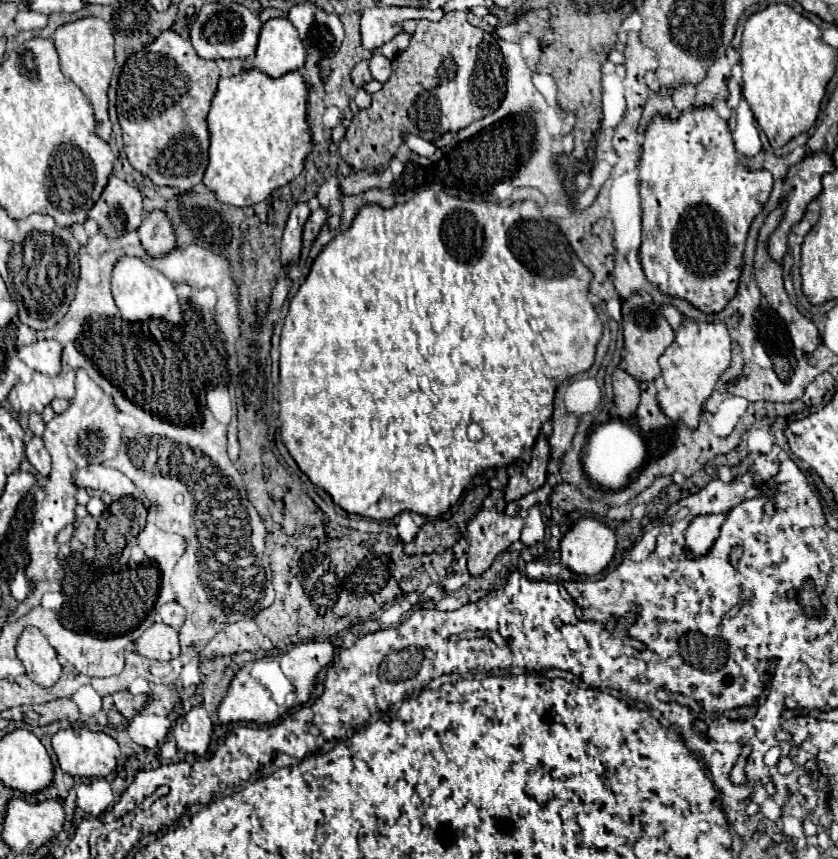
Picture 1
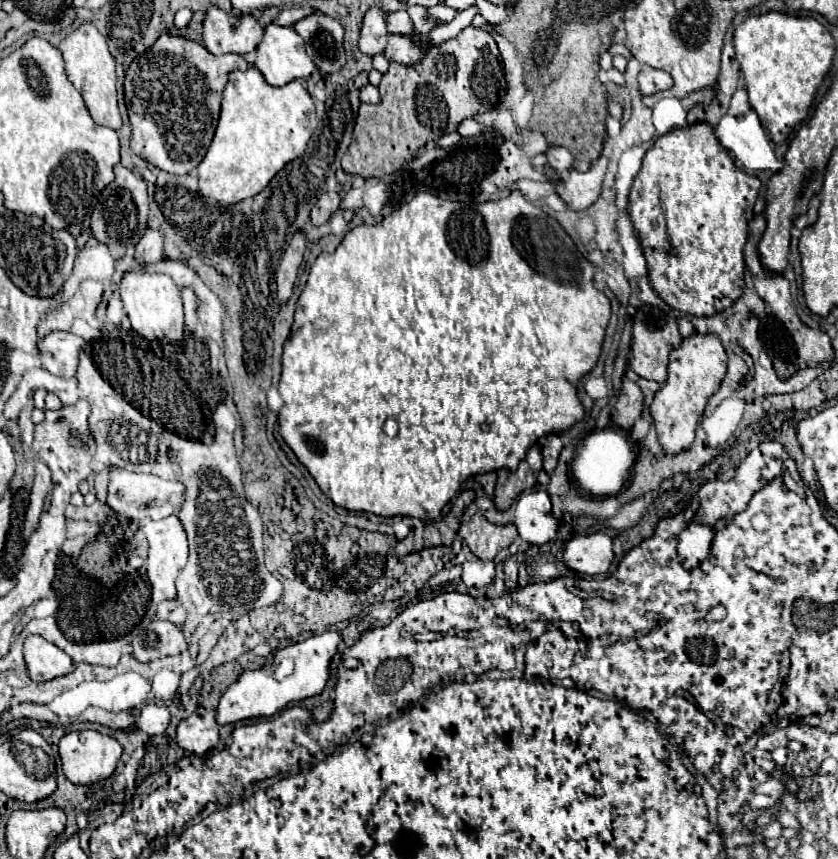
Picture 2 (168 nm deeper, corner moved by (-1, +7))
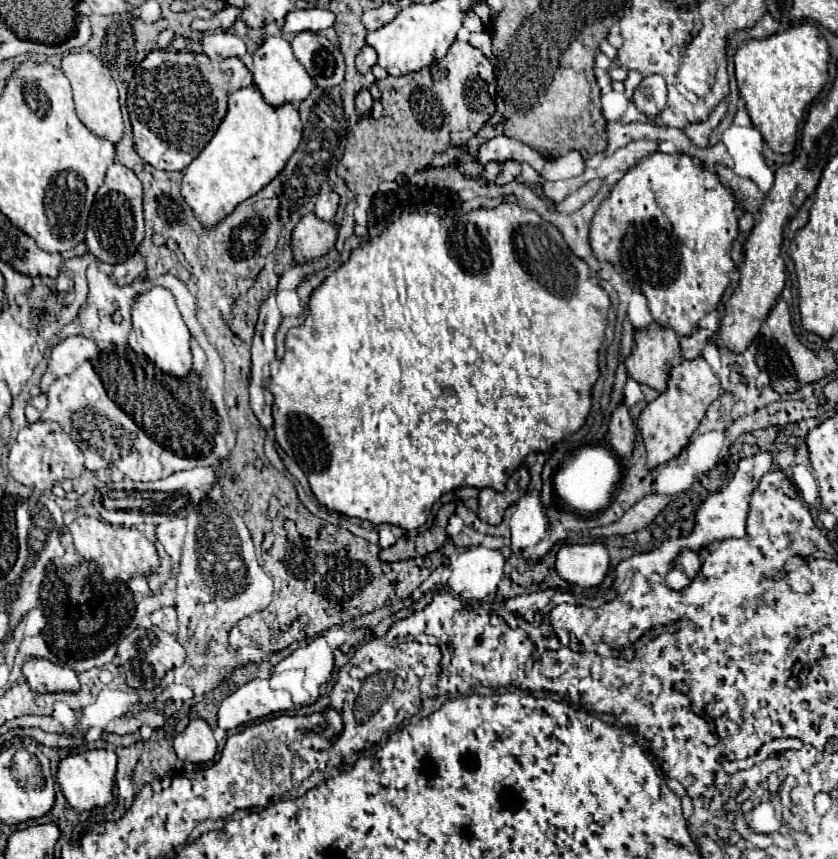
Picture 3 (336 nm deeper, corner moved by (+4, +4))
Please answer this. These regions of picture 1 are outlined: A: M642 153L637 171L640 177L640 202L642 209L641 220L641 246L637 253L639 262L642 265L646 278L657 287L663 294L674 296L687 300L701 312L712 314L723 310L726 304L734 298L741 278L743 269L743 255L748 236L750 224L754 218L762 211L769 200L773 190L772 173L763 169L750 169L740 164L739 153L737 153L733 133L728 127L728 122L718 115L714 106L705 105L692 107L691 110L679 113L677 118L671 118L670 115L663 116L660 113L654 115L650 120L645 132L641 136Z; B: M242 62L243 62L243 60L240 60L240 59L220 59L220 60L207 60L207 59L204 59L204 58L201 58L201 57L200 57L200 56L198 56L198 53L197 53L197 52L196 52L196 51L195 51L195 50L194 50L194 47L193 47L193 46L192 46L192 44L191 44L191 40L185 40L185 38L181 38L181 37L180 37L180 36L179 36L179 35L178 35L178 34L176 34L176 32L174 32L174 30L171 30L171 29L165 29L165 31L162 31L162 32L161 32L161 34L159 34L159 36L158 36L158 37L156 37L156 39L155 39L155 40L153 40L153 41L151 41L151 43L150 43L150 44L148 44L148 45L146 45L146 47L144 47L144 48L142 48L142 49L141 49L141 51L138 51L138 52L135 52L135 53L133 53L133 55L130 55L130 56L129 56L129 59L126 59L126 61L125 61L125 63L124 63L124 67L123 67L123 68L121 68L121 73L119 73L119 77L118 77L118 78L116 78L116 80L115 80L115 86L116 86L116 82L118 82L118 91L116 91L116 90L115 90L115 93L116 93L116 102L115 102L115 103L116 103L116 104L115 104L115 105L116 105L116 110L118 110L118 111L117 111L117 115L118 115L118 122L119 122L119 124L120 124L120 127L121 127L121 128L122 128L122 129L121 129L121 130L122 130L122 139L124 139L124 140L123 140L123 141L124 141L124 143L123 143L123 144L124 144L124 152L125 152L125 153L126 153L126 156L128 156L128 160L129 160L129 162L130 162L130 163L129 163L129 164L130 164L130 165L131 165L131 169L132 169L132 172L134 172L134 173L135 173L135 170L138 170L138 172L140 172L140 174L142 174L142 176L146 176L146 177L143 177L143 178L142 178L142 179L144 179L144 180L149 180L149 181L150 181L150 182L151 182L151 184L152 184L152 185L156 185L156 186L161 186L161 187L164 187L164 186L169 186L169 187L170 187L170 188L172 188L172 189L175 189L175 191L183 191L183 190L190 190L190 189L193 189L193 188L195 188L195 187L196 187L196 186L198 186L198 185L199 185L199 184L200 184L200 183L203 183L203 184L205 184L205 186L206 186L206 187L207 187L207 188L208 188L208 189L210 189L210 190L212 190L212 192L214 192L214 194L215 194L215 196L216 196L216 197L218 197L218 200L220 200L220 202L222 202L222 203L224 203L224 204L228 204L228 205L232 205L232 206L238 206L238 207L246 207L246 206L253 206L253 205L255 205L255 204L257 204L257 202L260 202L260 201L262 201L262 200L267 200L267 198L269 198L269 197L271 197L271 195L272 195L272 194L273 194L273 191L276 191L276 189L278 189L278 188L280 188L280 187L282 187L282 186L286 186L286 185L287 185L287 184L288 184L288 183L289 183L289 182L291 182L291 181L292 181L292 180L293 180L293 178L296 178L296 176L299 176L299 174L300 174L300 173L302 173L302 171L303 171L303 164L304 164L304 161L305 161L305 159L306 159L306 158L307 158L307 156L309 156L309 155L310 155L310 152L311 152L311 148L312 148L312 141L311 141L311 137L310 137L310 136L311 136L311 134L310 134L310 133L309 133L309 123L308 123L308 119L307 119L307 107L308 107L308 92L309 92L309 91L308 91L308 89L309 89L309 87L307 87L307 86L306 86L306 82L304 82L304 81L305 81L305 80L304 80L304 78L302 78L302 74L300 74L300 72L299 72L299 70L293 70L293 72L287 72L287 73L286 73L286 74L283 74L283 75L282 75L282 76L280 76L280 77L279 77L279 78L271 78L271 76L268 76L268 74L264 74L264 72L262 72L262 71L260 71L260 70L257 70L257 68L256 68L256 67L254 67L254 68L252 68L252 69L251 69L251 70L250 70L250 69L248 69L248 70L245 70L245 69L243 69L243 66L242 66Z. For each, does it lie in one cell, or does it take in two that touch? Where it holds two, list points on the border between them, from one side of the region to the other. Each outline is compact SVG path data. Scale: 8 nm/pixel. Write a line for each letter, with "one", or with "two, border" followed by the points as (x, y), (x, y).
A: one
B: two, border (243, 70), (224, 76), (215, 86), (205, 119), (208, 160), (203, 182)

